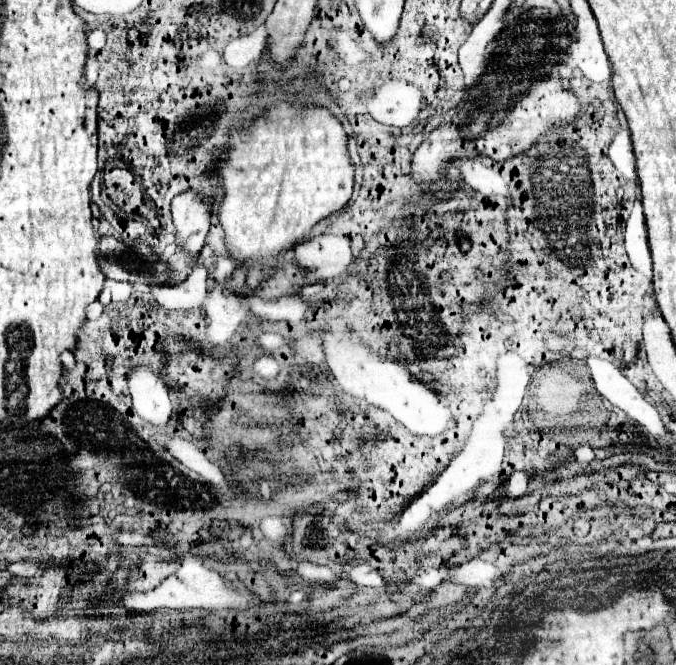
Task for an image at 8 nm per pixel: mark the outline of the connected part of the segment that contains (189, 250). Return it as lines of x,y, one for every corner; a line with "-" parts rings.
193,191
181,193
171,201
171,211
175,225
175,247
195,259
201,253
209,231
211,207
207,195
197,195

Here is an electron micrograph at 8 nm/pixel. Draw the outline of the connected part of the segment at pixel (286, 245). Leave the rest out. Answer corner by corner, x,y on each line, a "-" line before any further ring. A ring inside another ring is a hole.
295,95
295,99
281,99
281,101
271,103
267,107
267,111
265,111
265,117
259,117
249,127
243,127
243,129
237,129
237,131
231,131
229,133
229,143
227,143
225,151
219,155
217,163
215,161
211,163
213,167
209,167
207,175
211,179
217,179
217,189
223,189
223,197
215,197
213,203
217,207
217,217
219,217
219,223
223,227
223,233
225,233
223,241
225,241
225,247
229,251
229,257
233,257
237,261
237,267
239,269
245,269
247,271
245,287
249,287
251,291
255,291
263,281
267,281
279,269
279,263
281,263
283,253
287,253
295,245
299,245
311,233
311,229
319,221
327,219
329,215
341,211
347,205
347,201
351,199
351,193
353,193
353,183
355,183
355,165
353,165
353,161
349,157
347,141
349,141
349,137
347,137
347,133
343,129
343,123
327,107
323,107
319,103
311,103
307,99
299,99
299,95

